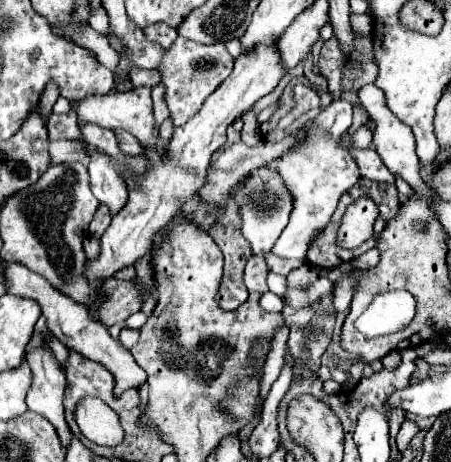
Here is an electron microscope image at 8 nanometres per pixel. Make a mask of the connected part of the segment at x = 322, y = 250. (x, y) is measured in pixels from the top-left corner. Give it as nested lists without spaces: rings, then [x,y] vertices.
[[[340,199],[340,207],[336,209],[336,213],[332,215],[330,223],[326,229],[322,229],[316,239],[310,243],[310,249],[306,253],[306,261],[314,267],[332,267],[332,259],[330,257],[338,257],[342,263],[354,259],[358,253],[356,251],[348,251],[348,249],[340,249],[340,247],[328,247],[330,241],[336,239],[336,233],[334,233],[334,217],[340,217],[342,215],[342,205],[348,203],[348,199]]]

